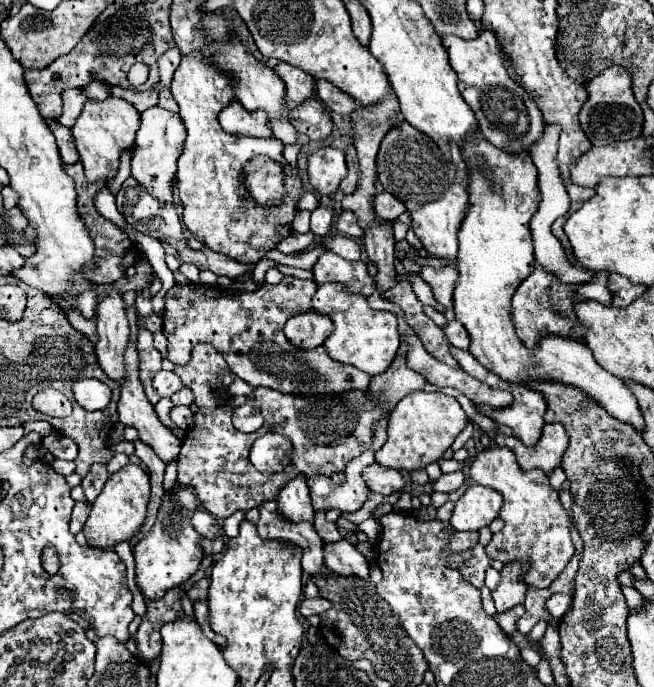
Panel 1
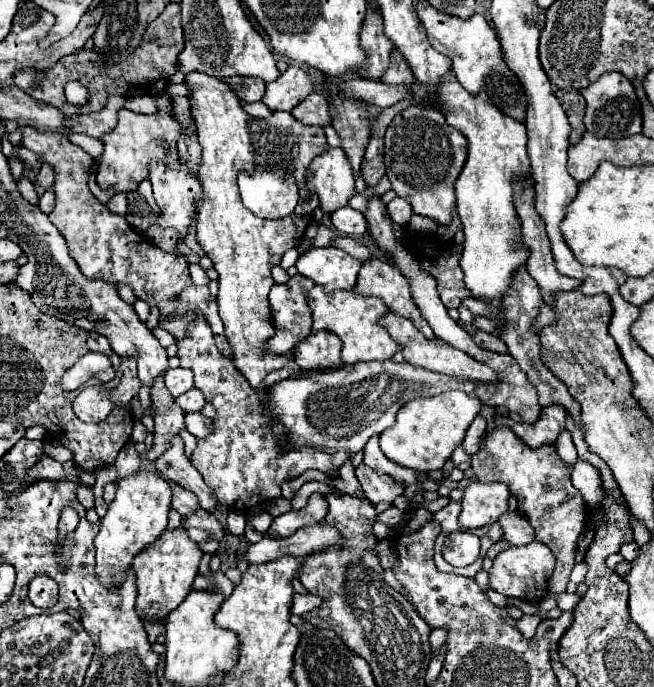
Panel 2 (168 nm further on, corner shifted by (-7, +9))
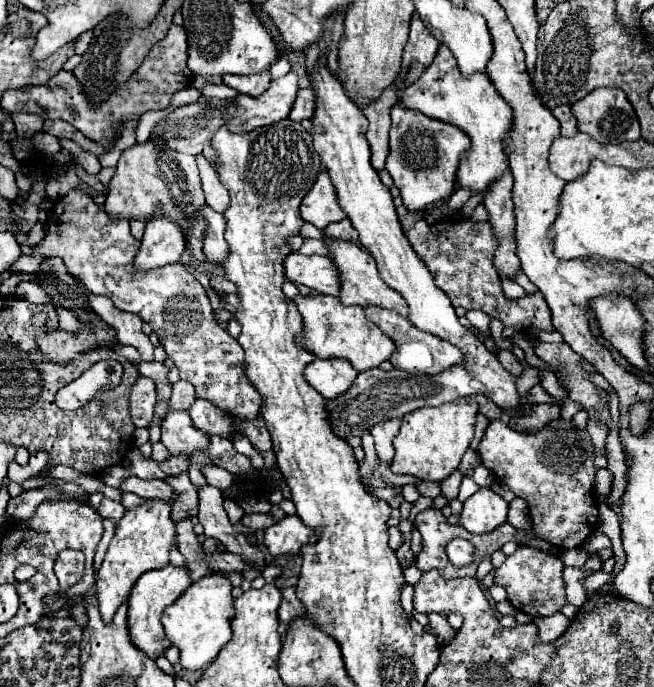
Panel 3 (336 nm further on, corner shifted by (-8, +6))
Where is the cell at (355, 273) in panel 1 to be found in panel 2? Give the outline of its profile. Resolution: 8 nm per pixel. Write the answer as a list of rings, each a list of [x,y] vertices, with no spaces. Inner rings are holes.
[[[329,246],[329,248],[313,248],[299,256],[297,260],[299,274],[315,280],[327,292],[333,290],[353,290],[359,278],[361,260],[349,256],[347,252]]]

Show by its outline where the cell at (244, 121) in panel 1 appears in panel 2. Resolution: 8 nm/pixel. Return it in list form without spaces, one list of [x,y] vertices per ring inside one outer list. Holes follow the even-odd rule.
[[[231,76],[225,78],[225,82],[233,88],[233,92],[239,96],[241,102],[259,102],[265,94],[265,82],[257,80],[257,78],[243,78],[243,76]]]

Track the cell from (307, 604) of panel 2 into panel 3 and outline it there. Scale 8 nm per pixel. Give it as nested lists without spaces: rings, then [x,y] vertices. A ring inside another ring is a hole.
[[[284,587],[282,589],[282,603],[280,603],[280,609],[278,609],[278,621],[288,623],[290,619],[294,619],[302,613],[304,613],[304,607],[296,599],[296,589],[294,587]]]

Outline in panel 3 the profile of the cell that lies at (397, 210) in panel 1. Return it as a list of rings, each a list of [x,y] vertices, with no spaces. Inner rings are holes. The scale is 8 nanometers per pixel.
[[[404,205],[398,207],[400,225],[414,249],[414,253],[424,261],[430,275],[434,277],[434,285],[442,289],[454,307],[480,309],[494,319],[500,319],[506,327],[514,327],[516,331],[526,333],[530,327],[552,331],[550,309],[546,307],[544,295],[540,291],[526,293],[520,299],[508,299],[502,291],[500,275],[494,267],[494,251],[498,247],[498,237],[488,221],[474,223],[472,219],[442,219],[436,223],[428,223],[424,211],[408,211]]]

